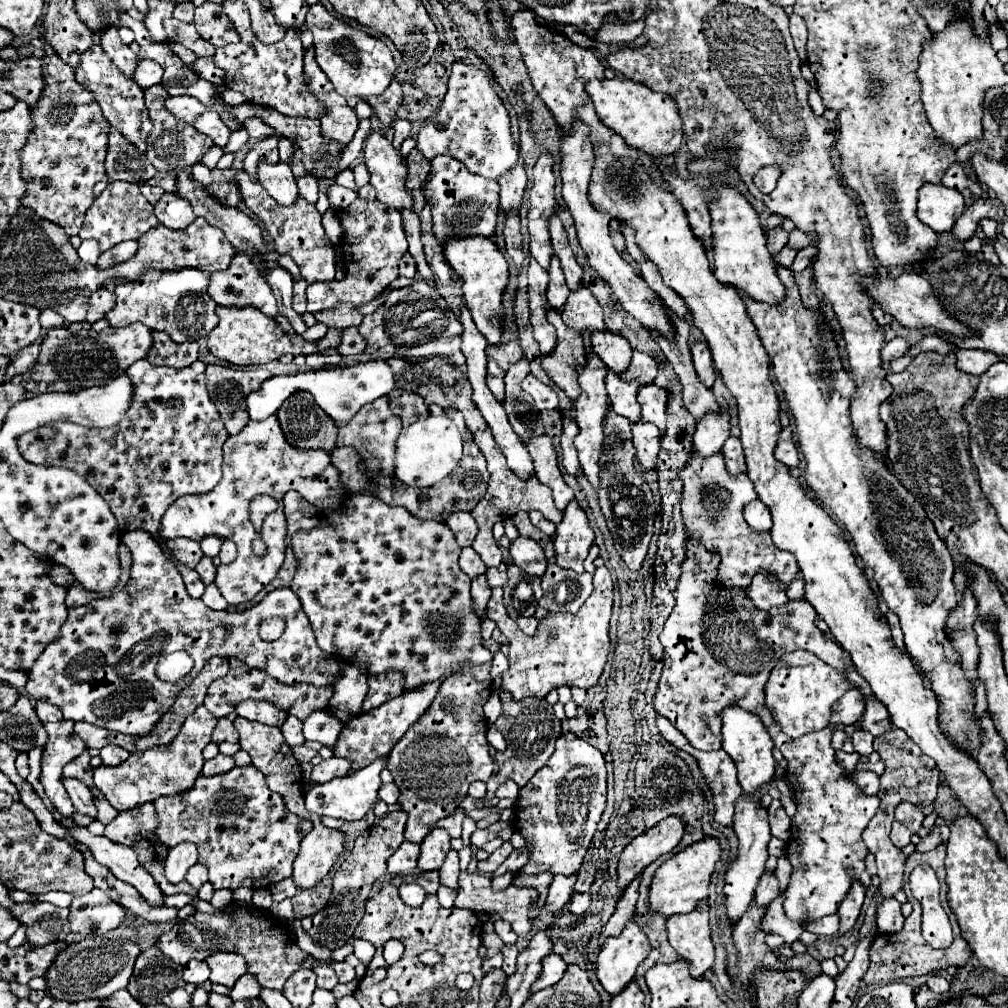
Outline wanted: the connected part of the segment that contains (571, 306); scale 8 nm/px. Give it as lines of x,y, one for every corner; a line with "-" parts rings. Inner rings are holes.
584,286
570,294
566,306
562,308
562,320
568,328
572,328
578,334
606,330
602,320
602,308
592,296
592,292

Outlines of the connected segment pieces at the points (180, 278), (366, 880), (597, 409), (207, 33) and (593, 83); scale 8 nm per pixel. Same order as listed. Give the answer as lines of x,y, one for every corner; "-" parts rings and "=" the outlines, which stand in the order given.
182,268
176,272
146,270
138,278
116,278
104,280
102,288
116,294
116,306
106,312
106,322
112,328
124,328
134,322
146,324
150,330
166,332
174,342
192,342
208,336
216,324
216,302
208,296
210,274
196,268
=
394,810
386,818
382,818
376,826
364,830
356,842
352,852
342,860
340,868
336,870
332,878
332,896
330,902
324,906
324,910
302,918
304,930
312,936
312,940
320,946
326,946
330,950
336,950
344,944
348,944
354,938
354,928
364,916
364,904
368,900
370,888
376,882
378,876
386,874
386,860
398,850
398,846
404,842
404,828
406,828
408,814
404,810
=
598,356
594,358
588,358
586,360
586,366
580,368
580,378
578,378
578,384
582,388
582,394
580,398
574,402
572,406
572,416
576,420
576,424
580,426
580,434
576,436
574,444
578,448
578,456
580,456
580,464
582,464
582,470
590,482
590,486
598,492
600,490
600,456
604,452
604,446
606,446
606,434
604,434
604,418
606,418
606,410
610,406
608,402
608,394
606,394
606,386
604,386
604,378
606,378
606,366
598,360
=
204,2
202,6
198,6
194,14
194,26
198,34
214,46
236,44
240,40
234,24
224,14
222,4
=
616,76
612,80
588,80
586,92
590,94
598,118
616,134
620,134
628,146
640,148
650,156
672,156
682,144
682,120
678,108
670,96
650,90
648,86
630,78

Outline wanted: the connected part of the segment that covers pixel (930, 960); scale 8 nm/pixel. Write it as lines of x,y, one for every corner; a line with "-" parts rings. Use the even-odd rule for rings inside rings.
904,882
904,892
908,894
908,902
914,906
914,912
904,920
904,928
900,932
894,932
890,936
882,936
876,934
874,944
870,946
870,966
864,974
864,982
866,984
890,984
892,980
900,980
900,978
916,978
916,976
924,976
924,974
934,974
940,970
946,970
948,966
956,966
962,968
966,966
968,958
972,956
972,950
968,946
968,942
960,936
960,928
956,924
956,918
948,906
948,902
944,900
942,908
946,910
946,914
950,916
950,922
954,926
954,946
950,946
948,950
934,950
926,944
926,940
922,940
922,932
920,932
920,904
914,900
914,896
908,890
908,882

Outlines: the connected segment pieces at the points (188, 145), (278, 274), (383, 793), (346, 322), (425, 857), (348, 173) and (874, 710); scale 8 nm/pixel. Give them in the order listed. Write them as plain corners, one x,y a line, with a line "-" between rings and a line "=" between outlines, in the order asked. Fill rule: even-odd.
156,84
154,88
146,90
144,102
146,102
146,108
148,108
148,116
154,124
154,128
148,134
146,158
150,160
150,164
158,172
172,172
172,170
194,166
214,146
214,142
208,136
202,136
194,126
190,126
190,124
174,118
170,112
166,112
164,100
166,100
166,90
164,90
162,84
=
276,266
268,274
268,284
272,288
272,294
276,296
278,312
288,318
288,322
292,324
296,334
304,334
306,332
306,324
302,322
302,316
298,316
292,310
292,276
290,276
290,272
280,268
280,266
=
394,782
382,784
378,796
380,796
380,800
384,800
386,804
396,804
396,802
398,802
398,796
400,796
400,790
398,790
398,786
396,786
=
386,289
386,292
382,292
382,296
378,296
376,300
372,300
370,304
362,304
362,306
350,306
350,304
336,304
334,308
328,308
328,310
322,310
322,312
316,312
316,320
318,322
324,322
328,328
338,328
338,330
344,330
344,328
350,328
350,326
360,326
362,324
362,318
370,312
374,312
382,302
384,298
390,293
390,289
=
434,828
430,832
430,836
426,836
424,842
422,842
422,852
420,852
420,858
418,858
418,868
422,872
440,870
446,854
450,850
448,844
450,844
448,832
442,830
442,828
=
346,168
344,172
340,172
340,174
338,174
338,178
336,178
336,184
340,184
340,186
346,186
346,188
350,188
350,190
358,192
358,186
356,186
356,182
354,182
354,174
352,174
352,170
350,170
350,168
=
864,696
864,698
866,698
866,710
860,721
862,729
870,732
872,736
882,736
884,732
890,732
892,724
886,708
882,708
882,704
878,704
874,696

